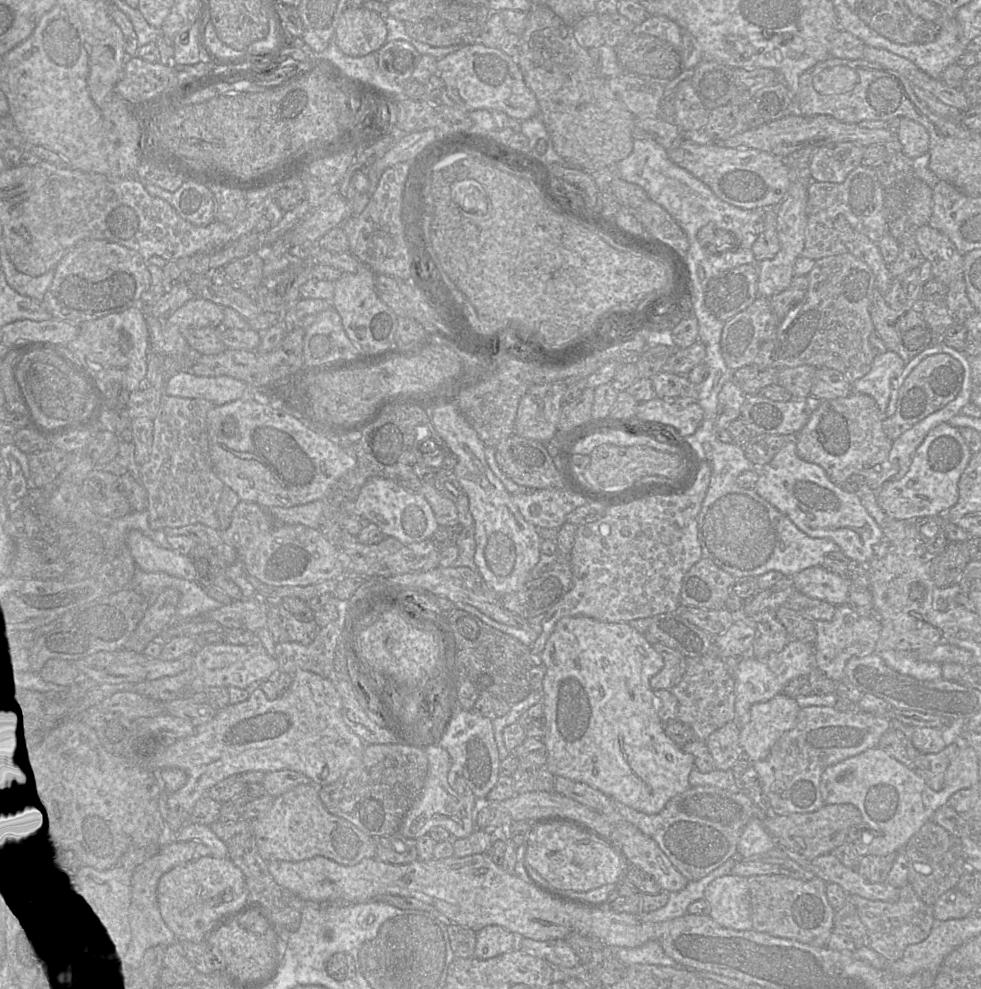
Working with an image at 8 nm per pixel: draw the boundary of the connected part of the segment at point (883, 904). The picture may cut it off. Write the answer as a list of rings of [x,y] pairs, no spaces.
[[[909,883],[899,888],[899,898],[895,902],[869,900],[858,895],[850,895],[849,901],[856,907],[860,920],[866,928],[868,947],[885,957],[889,963],[902,958],[907,946],[924,941],[930,935],[935,920],[932,907],[918,897]]]

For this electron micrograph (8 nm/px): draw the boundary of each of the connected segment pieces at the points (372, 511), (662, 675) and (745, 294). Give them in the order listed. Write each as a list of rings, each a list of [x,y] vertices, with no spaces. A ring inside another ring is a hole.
[[[380,477],[367,480],[353,503],[353,511],[376,524],[386,537],[396,538],[407,546],[431,539],[439,527],[429,503],[421,494],[405,489],[393,480]]]
[[[663,643],[651,644],[663,660],[664,666],[650,679],[652,690],[670,689],[677,685],[686,671],[686,657]]]
[[[744,264],[720,273],[705,289],[705,305],[726,322],[745,310],[758,297],[758,271],[755,264]]]

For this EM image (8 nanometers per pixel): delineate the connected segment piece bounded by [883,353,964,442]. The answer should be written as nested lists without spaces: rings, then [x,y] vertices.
[[[939,353],[923,359],[901,386],[895,414],[883,421],[883,429],[887,437],[892,442],[897,440],[916,423],[953,401],[962,389],[963,379],[963,366],[952,356]]]

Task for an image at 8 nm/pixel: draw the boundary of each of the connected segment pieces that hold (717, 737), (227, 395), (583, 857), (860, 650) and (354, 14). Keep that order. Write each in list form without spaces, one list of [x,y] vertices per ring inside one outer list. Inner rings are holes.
[[[734,721],[726,723],[714,731],[706,740],[715,768],[729,770],[743,755],[743,748],[739,744],[740,729]]]
[[[179,372],[165,386],[169,396],[206,399],[215,406],[241,399],[247,384],[230,376],[205,377],[190,372]]]
[[[544,824],[536,828],[525,853],[526,862],[557,890],[587,892],[607,884],[620,884],[623,862],[620,856],[596,837],[573,827]]]
[[[842,604],[836,606],[831,620],[817,620],[814,624],[816,629],[814,644],[816,667],[835,682],[845,678],[844,669],[851,658],[865,657],[876,652],[876,644],[881,632],[881,623],[876,615],[862,617],[854,612],[848,604]]]
[[[346,7],[334,32],[339,49],[351,57],[378,51],[385,43],[388,30],[379,13],[365,7]]]

